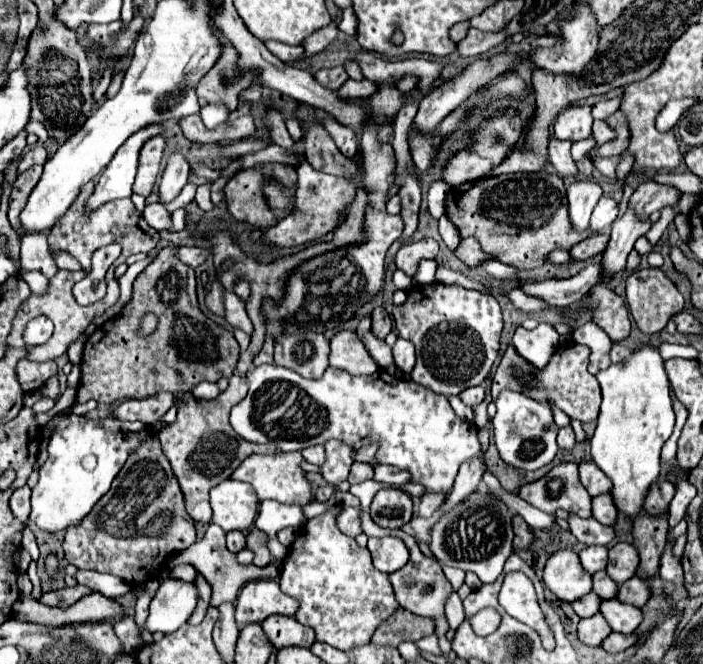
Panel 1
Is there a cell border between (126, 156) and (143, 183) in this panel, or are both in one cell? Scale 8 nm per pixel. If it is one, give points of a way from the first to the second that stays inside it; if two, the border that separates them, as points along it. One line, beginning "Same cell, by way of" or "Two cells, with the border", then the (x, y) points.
Two cells, with the border (134, 192), (132, 186), (138, 171), (141, 149), (146, 142), (153, 141), (157, 135), (162, 135)

